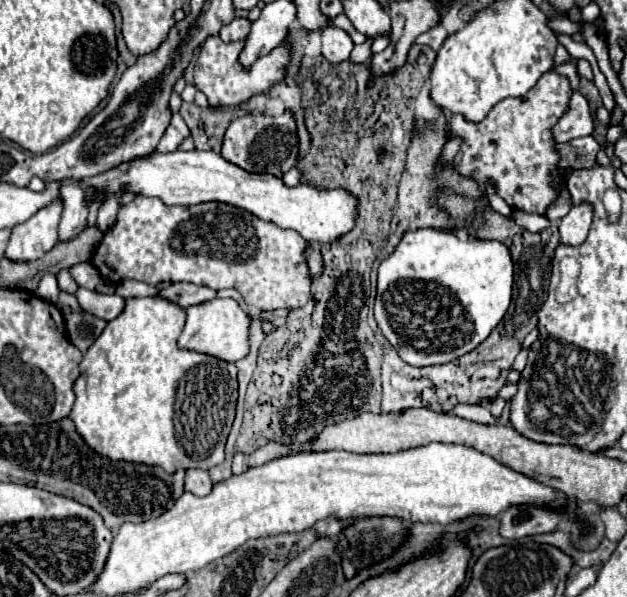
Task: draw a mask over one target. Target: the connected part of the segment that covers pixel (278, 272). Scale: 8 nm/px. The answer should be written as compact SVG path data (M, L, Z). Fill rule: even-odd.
M136 196L130 204L120 208L116 224L104 234L92 264L98 268L100 276L108 282L120 282L124 278L140 280L146 284L162 282L192 282L196 286L208 286L214 290L234 288L238 290L246 304L258 308L260 312L272 312L278 308L294 310L302 308L310 298L310 278L306 276L306 264L302 264L302 252L308 242L298 236L298 232L282 230L276 224L258 220L250 212L222 204L204 202L196 206L166 206L162 200Z

